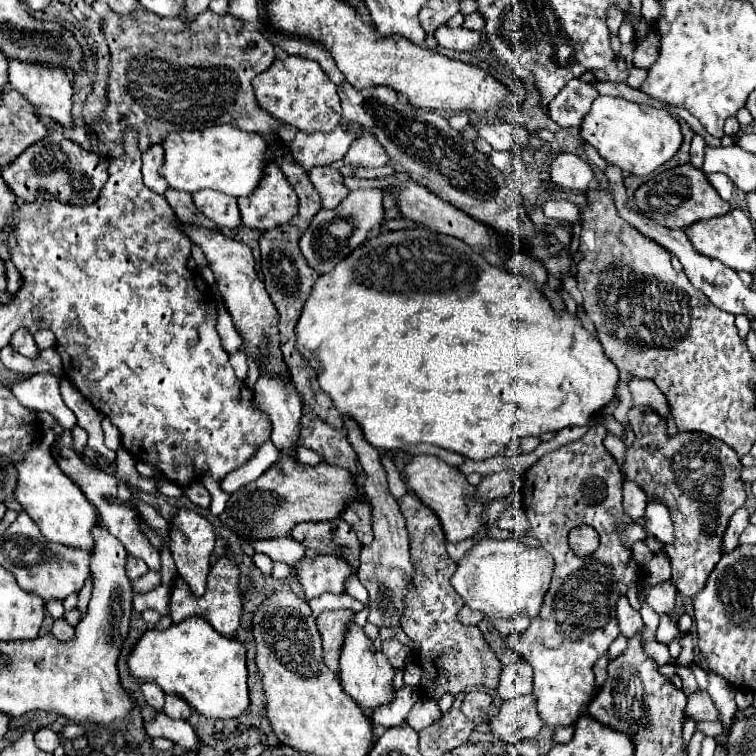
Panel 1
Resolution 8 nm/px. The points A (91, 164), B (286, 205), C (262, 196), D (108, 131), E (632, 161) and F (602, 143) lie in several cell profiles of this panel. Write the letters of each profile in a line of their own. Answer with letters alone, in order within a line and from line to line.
A
B C
D
E F

